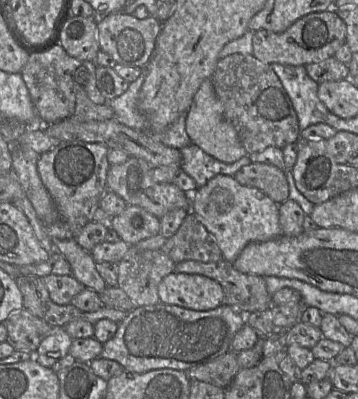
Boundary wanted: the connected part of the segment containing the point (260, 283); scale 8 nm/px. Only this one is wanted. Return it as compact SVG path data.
M224 259L209 263L183 261L176 264L174 272L203 275L215 280L223 289L223 304L242 314L269 311L273 306L264 277L243 274Z

